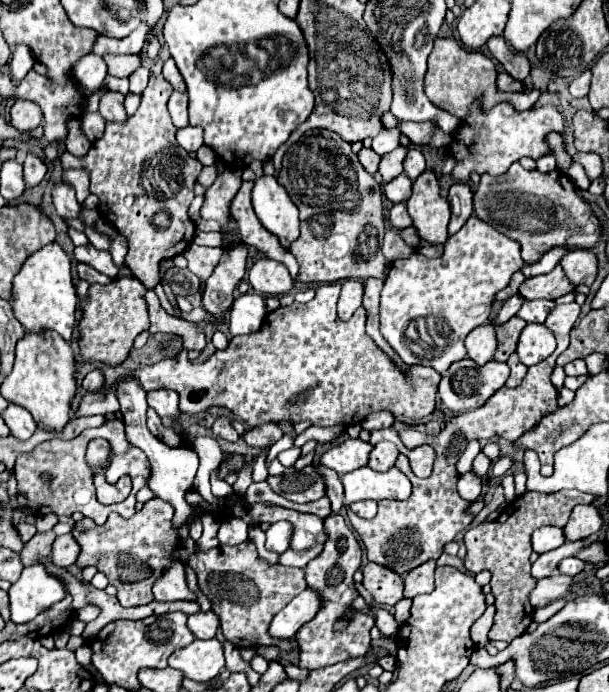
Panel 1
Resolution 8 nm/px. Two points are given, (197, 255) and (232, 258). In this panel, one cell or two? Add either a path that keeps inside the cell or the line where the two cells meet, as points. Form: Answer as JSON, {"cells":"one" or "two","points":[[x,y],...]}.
{"cells":"two","points":[[202,284],[214,273],[222,257],[223,249]]}

